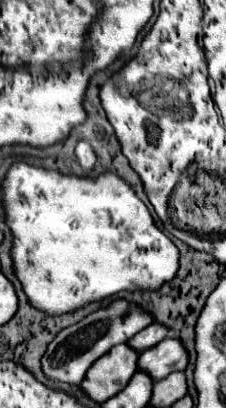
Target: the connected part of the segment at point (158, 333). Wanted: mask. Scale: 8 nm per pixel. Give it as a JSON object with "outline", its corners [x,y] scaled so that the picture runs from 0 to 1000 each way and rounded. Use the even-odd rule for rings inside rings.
{"outline":[[[677,789],[677,794],[659,794],[650,804],[633,804],[615,819],[597,819],[562,843],[588,848],[588,853],[606,853],[615,863],[633,863],[633,858],[650,858],[650,853],[704,843],[704,838],[739,824],[739,814],[748,814],[748,804],[730,804],[721,794]]]}

